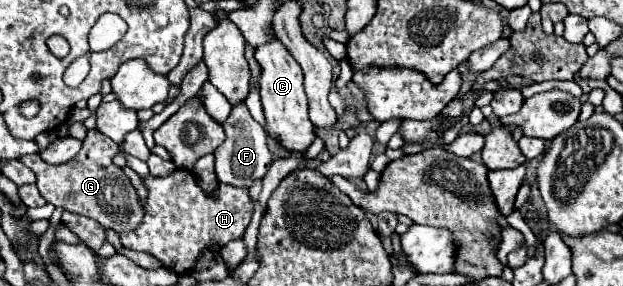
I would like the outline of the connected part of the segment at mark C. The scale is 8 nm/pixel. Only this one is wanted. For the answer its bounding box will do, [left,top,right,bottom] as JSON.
[255,36,315,152]

